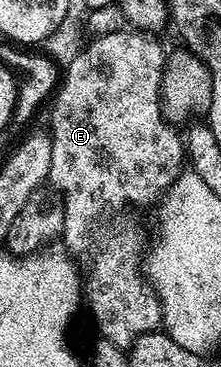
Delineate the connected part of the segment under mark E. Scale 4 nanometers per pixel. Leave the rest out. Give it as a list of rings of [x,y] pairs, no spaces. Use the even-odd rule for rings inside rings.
[[[124,29],[117,33],[105,33],[104,35],[94,36],[88,47],[83,47],[71,59],[67,71],[62,72],[61,82],[50,100],[51,107],[51,174],[49,183],[57,192],[63,201],[63,234],[61,243],[64,248],[76,260],[88,259],[91,262],[91,268],[85,271],[85,278],[81,283],[81,291],[85,296],[85,307],[91,310],[91,319],[95,322],[98,338],[109,341],[117,345],[120,349],[130,348],[131,344],[150,331],[160,330],[163,321],[163,310],[159,304],[159,298],[155,296],[155,290],[147,281],[144,268],[141,264],[145,259],[145,243],[143,247],[143,231],[135,224],[135,219],[127,215],[127,211],[139,211],[142,207],[151,207],[155,202],[162,200],[167,191],[175,184],[175,178],[181,174],[185,167],[185,143],[181,135],[175,131],[176,128],[168,123],[167,118],[163,115],[163,101],[159,97],[161,81],[163,80],[163,65],[165,62],[165,50],[158,43],[154,34],[146,31],[136,31],[134,29]]]

